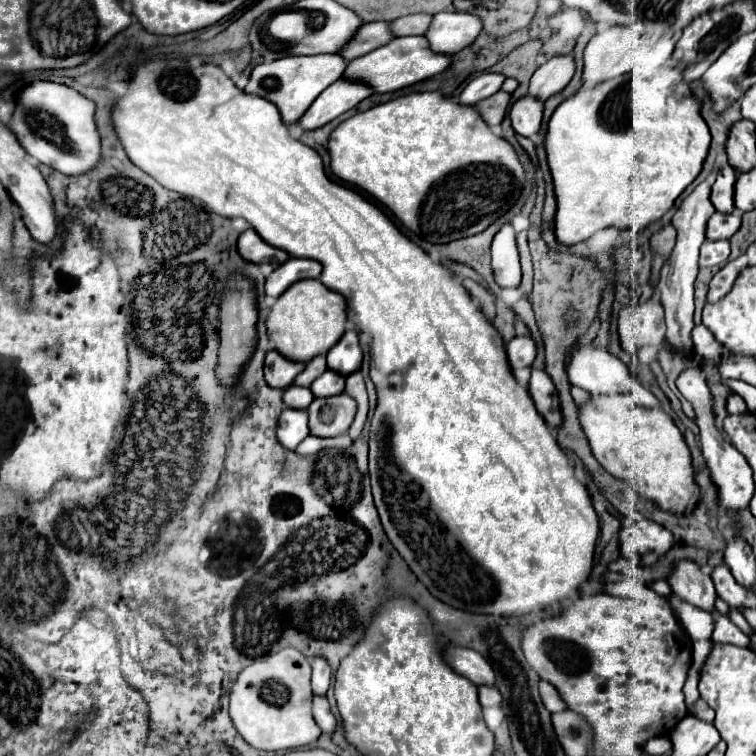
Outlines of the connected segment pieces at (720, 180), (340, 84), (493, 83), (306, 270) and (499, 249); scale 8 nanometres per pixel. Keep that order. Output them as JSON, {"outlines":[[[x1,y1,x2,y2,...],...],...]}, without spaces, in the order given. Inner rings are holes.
{"outlines":[[[727,164,727,166,719,168,717,180,711,188,711,202,723,214,729,214,735,210,735,206,733,206,733,186,737,180,735,176,737,176,735,168,729,168,729,164]],[[337,80,329,88,325,88,317,100,309,106,309,110,303,114,303,118,297,120,297,124,303,130,317,130,337,118,339,114,355,108,363,98,371,96,373,90,365,84,349,82,349,80]],[[483,72,481,76,473,78,473,80,463,88,463,92,459,94,459,104,473,106,473,104,477,104,479,100,485,100,485,98,493,96,493,94,501,88,503,80,505,80,503,74]],[[289,258,279,268,275,268,265,282,265,294,267,296,281,296,291,284,303,280,303,278,319,278,321,264,307,258]],[[509,222,503,224,499,232,493,236,491,258,495,282,501,288,517,288,521,282,521,266,515,246,515,230]]]}

